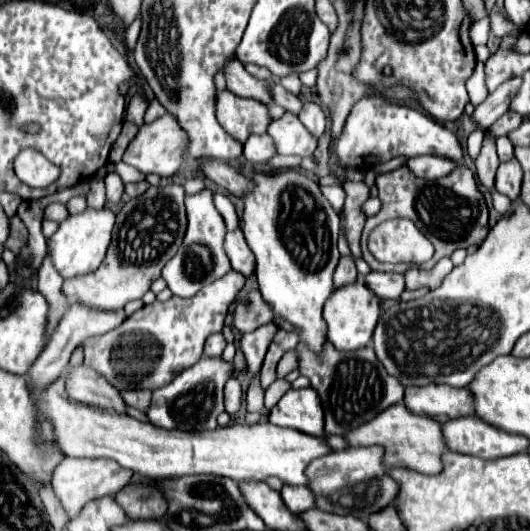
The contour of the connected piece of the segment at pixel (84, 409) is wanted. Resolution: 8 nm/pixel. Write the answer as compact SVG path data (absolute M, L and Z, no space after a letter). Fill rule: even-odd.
M60 377L54 381L48 391L40 393L36 397L40 403L40 411L48 415L48 419L54 425L56 439L68 457L104 457L120 463L122 467L130 469L138 477L148 477L148 479L164 479L164 477L182 477L182 475L200 475L200 473L212 473L212 475L222 475L236 479L238 483L242 481L266 481L268 477L278 477L284 485L302 485L308 487L308 477L306 477L306 467L312 459L318 459L322 455L332 453L330 445L326 439L312 437L306 433L300 433L296 429L284 429L276 427L270 423L256 423L256 425L228 425L228 427L216 427L212 431L180 431L180 429L162 429L152 423L138 421L130 415L96 407L96 405L86 405L78 403L68 397L64 389L64 379Z

